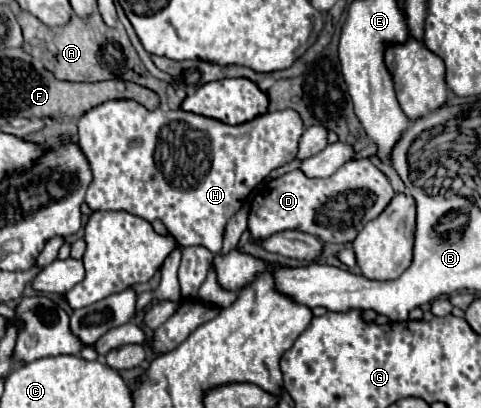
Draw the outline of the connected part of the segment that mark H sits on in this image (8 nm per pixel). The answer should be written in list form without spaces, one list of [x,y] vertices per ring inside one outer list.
[[[128,99],[106,101],[84,113],[78,121],[80,149],[92,169],[86,203],[92,211],[126,211],[148,223],[160,219],[182,247],[204,245],[216,255],[222,249],[222,235],[228,219],[272,169],[296,157],[302,133],[304,125],[294,109],[264,113],[242,125],[226,125],[218,119],[182,109],[164,111],[158,107],[148,111],[144,105]]]

